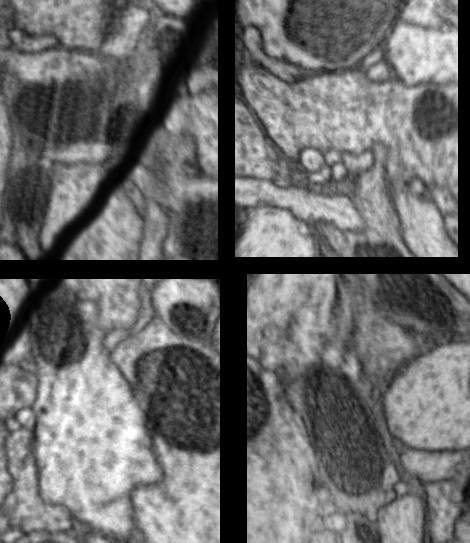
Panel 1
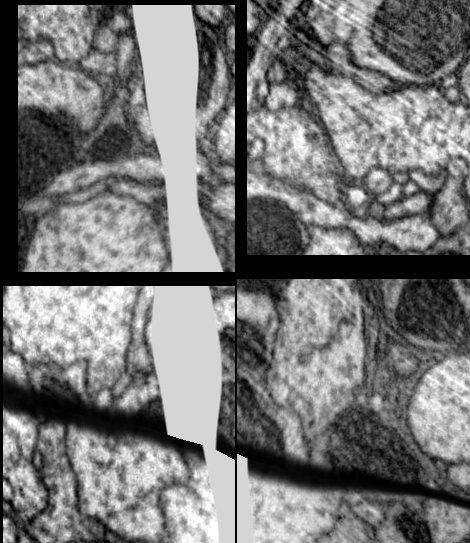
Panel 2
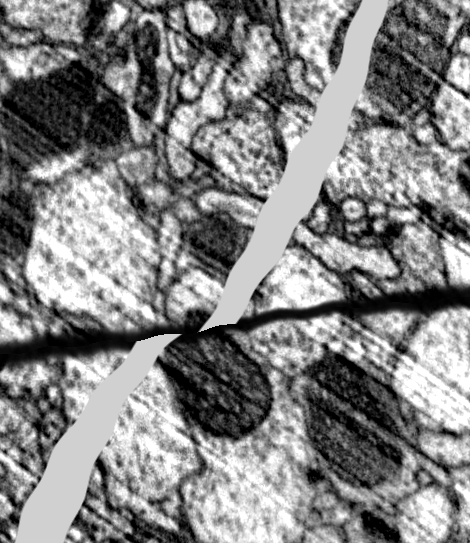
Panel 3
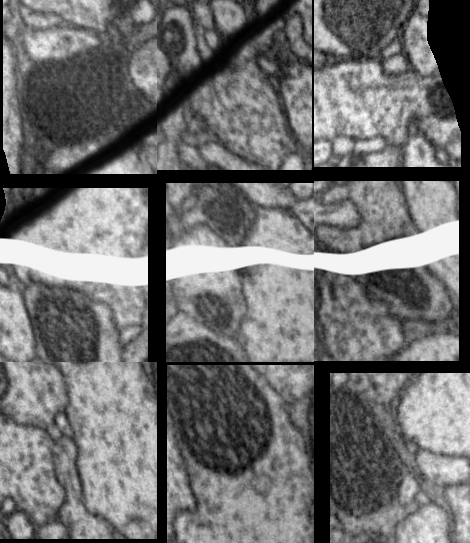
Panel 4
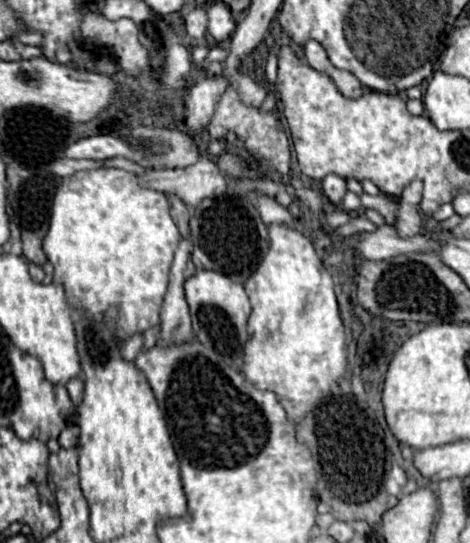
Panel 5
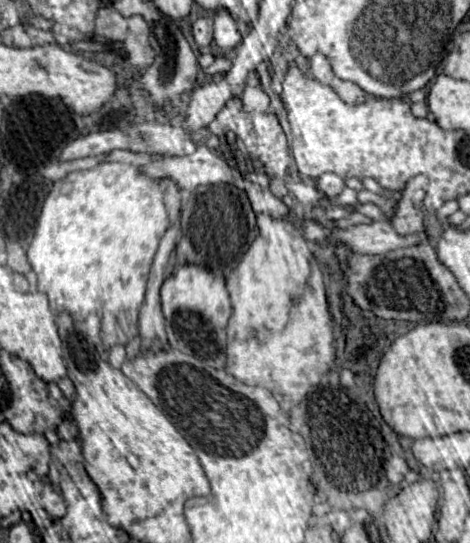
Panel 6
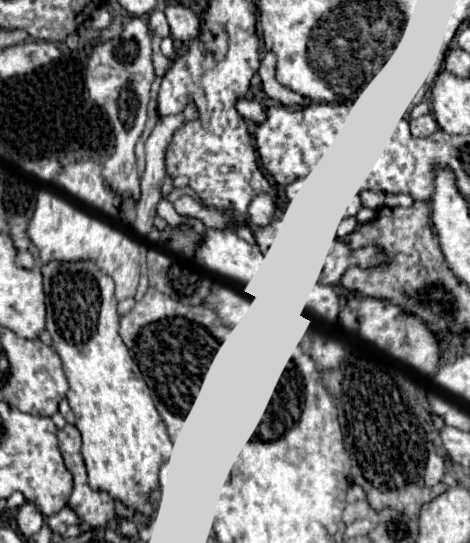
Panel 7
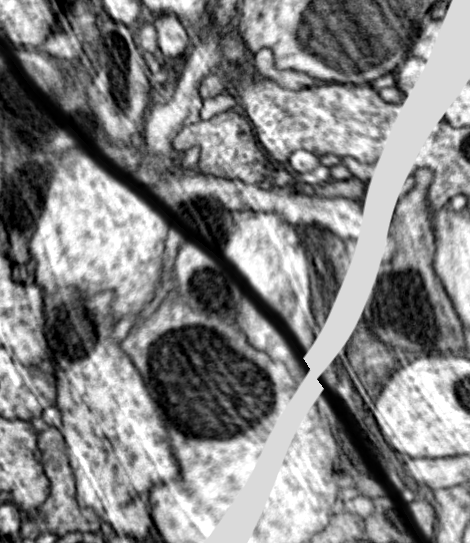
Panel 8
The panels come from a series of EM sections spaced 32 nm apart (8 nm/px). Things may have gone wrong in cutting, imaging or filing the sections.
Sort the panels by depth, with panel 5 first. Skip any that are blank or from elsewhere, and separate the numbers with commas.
5, 6, 2, 8, 1, 3, 4, 7

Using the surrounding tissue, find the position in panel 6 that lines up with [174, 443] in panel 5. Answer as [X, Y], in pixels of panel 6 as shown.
[185, 437]

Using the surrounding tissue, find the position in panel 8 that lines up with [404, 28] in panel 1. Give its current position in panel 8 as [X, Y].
[415, 61]

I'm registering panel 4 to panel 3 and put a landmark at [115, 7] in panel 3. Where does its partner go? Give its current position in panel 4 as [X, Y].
[143, 2]

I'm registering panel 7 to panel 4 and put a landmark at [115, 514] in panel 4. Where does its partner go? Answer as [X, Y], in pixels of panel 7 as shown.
[116, 488]

